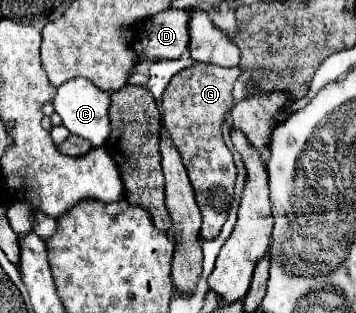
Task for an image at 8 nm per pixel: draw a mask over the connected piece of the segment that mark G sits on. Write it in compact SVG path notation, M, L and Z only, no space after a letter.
M195 62L195 66L189 66L173 76L169 88L163 94L163 122L189 172L195 200L203 214L201 236L207 240L219 236L235 194L237 166L233 162L233 154L223 142L221 122L225 110L231 106L231 86L241 74L243 72L237 66L223 68L215 64Z

